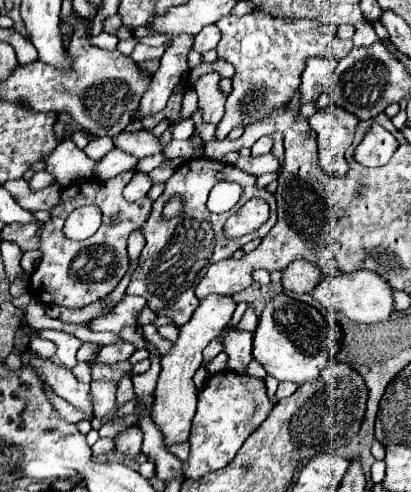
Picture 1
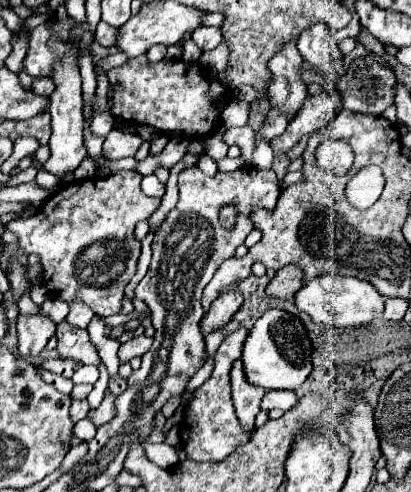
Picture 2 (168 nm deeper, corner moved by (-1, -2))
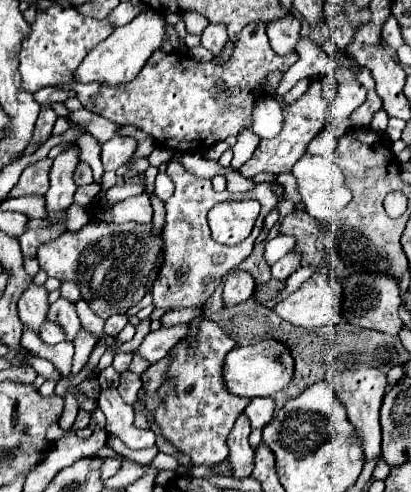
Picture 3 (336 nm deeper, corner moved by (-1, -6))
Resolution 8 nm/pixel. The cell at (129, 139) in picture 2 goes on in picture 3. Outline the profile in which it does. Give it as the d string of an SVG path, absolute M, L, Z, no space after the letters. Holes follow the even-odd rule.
M117 135L111 141L103 143L101 147L103 147L101 161L103 161L105 171L115 171L115 169L119 169L133 155L133 151L137 147L137 141L133 137Z

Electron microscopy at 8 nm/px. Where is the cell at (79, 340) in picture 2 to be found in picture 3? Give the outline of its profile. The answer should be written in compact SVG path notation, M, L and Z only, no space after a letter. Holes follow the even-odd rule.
M59 297L55 303L51 303L51 307L49 307L49 311L47 311L47 319L59 323L59 325L65 329L67 341L73 341L73 337L75 337L77 331L81 329L81 323L79 323L79 317L77 317L77 313L75 313L73 303L69 303L69 301L63 299L63 297Z

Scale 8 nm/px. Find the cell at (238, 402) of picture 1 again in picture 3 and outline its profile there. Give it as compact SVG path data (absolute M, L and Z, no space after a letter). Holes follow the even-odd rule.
M203 319L197 341L193 345L183 341L175 347L173 355L169 355L171 363L163 383L173 381L173 385L163 399L163 405L157 407L153 415L161 427L161 435L177 449L187 453L195 465L217 465L227 457L227 435L245 407L243 397L235 397L229 395L229 391L223 391L223 359L233 347L235 341L225 335L217 323Z

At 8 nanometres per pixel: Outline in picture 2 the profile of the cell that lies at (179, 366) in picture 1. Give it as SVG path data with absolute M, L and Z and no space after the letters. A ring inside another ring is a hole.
M233 289L223 291L223 293L211 303L209 311L203 315L203 319L201 319L201 323L199 323L201 335L205 337L205 335L209 335L211 331L227 325L227 323L233 319L233 315L237 313L237 309L241 307L241 303L243 303L243 297L241 297L237 291L233 291Z

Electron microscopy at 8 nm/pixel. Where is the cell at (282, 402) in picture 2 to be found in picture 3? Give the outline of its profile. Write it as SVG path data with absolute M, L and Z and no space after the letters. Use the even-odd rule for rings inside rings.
M265 397L265 399L251 399L251 403L247 405L247 417L253 429L261 429L265 427L271 419L273 419L273 411L275 411L275 403L273 399Z

